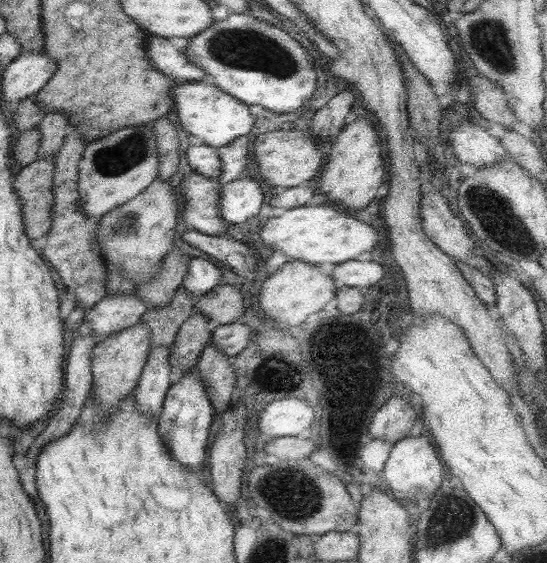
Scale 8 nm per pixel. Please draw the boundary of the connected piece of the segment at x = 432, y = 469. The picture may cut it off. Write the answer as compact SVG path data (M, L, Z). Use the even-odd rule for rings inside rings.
M407 436L393 443L384 462L380 480L389 492L397 490L406 500L416 502L421 496L431 497L443 480L445 466L437 455L435 445L427 436Z

